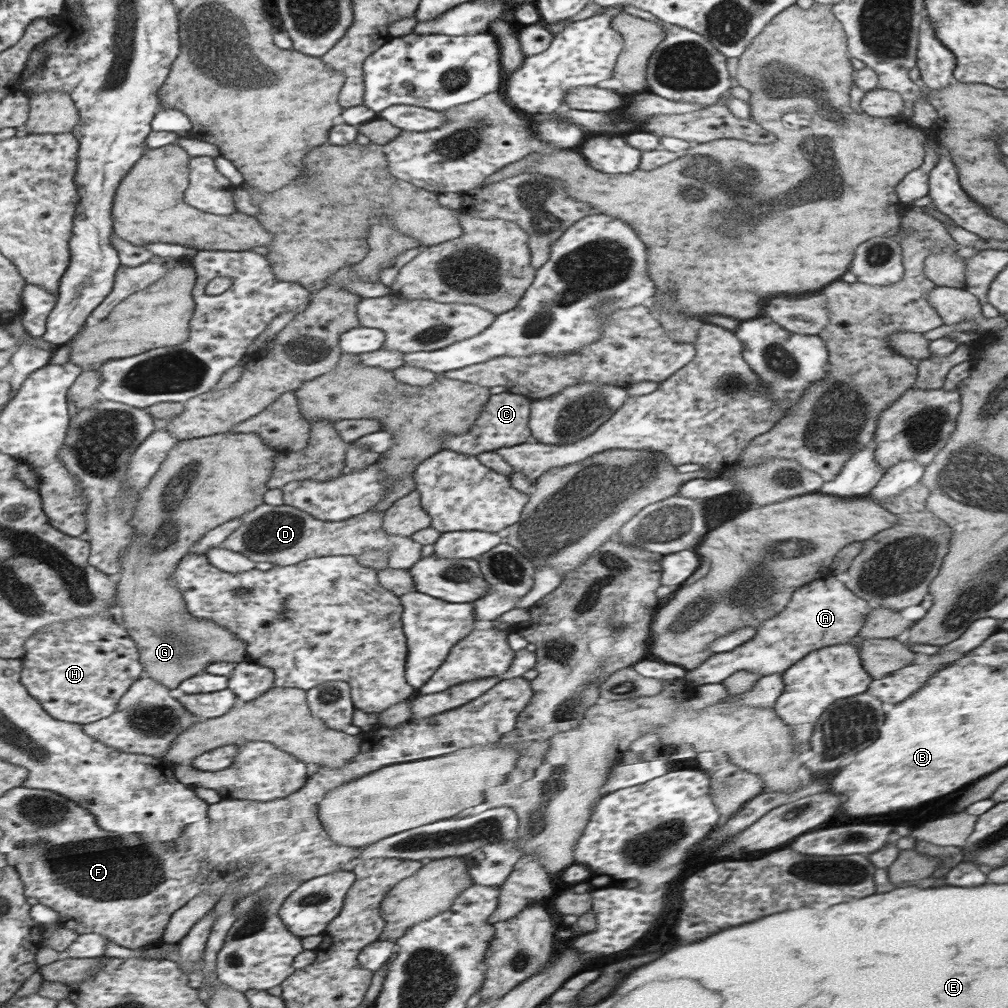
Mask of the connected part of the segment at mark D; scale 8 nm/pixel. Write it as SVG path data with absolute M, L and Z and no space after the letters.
M263 504L243 517L244 526L234 532L223 546L244 553L257 563L274 562L280 566L290 566L304 563L314 557L358 556L380 551L390 556L390 568L404 570L413 567L423 558L422 544L410 537L391 536L384 532L384 511L370 510L345 521L328 522L320 520L311 512L288 504L277 507Z

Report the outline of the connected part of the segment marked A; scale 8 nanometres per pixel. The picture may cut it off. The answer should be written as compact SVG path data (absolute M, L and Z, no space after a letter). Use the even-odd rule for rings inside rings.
M834 574L805 584L792 596L792 602L785 610L760 624L757 633L748 642L731 652L713 653L698 666L687 670L684 679L700 686L724 682L738 671L754 672L761 677L782 674L809 652L834 644L846 644L856 638L873 610L869 601L855 594Z

